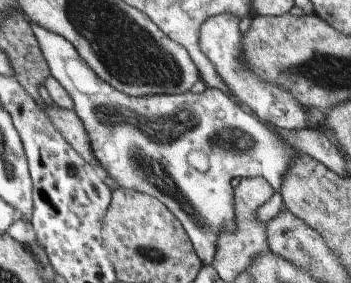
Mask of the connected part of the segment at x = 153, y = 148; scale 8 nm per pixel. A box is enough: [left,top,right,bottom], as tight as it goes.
[30,23,299,266]

